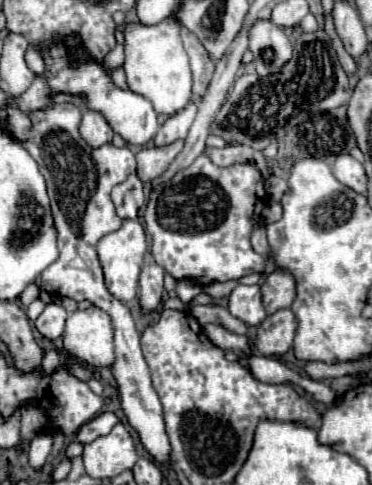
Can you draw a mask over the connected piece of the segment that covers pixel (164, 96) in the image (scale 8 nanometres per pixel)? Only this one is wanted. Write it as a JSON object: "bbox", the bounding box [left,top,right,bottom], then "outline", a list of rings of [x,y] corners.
{"bbox":[124,21,192,115],"outline":[[[160,21],[158,25],[126,25],[124,29],[124,71],[128,87],[146,97],[160,115],[176,115],[192,101],[192,73],[188,65],[188,55],[180,41],[180,31],[174,21]]]}

